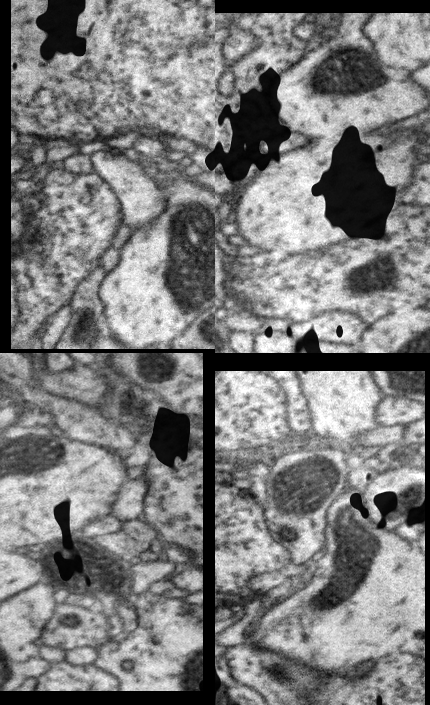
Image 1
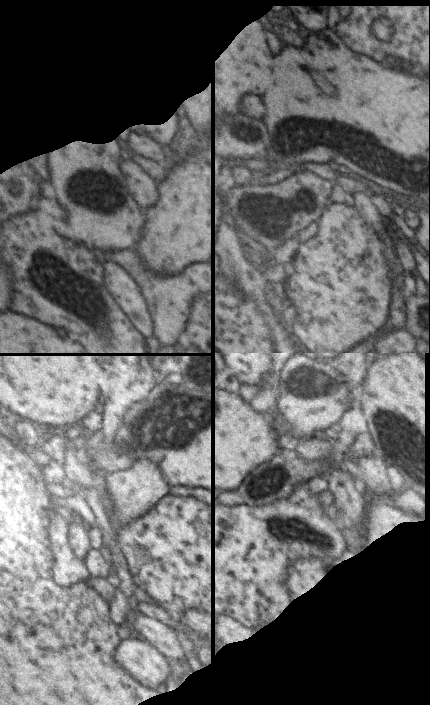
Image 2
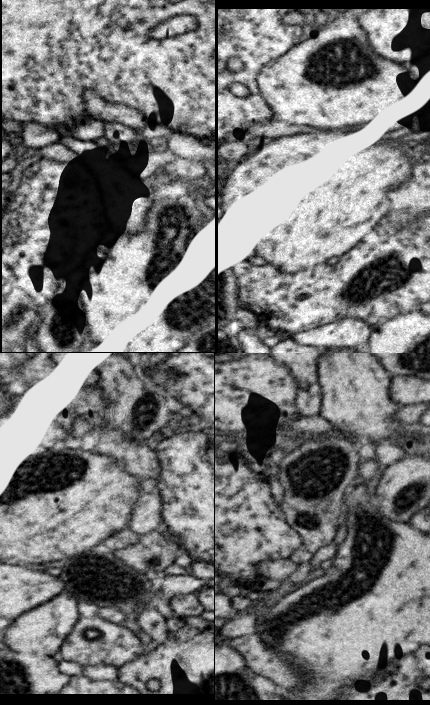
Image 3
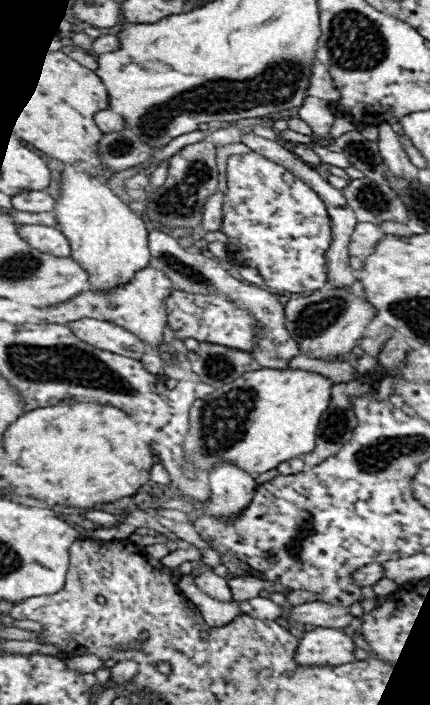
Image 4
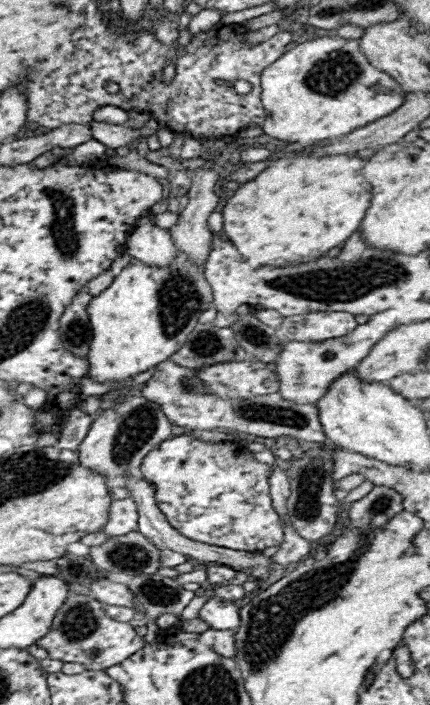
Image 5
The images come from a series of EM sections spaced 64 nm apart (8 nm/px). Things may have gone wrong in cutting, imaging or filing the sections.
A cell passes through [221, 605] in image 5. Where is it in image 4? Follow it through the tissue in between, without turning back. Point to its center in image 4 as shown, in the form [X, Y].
[318, 114]

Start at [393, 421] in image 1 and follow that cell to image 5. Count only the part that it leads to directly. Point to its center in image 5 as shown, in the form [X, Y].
[413, 387]

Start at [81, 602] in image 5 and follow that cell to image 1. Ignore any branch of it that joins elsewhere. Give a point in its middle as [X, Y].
[70, 627]

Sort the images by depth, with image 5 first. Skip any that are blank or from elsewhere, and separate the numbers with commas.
5, 4, 2, 3, 1

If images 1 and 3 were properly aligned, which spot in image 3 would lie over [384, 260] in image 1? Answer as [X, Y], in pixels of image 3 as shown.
[390, 258]

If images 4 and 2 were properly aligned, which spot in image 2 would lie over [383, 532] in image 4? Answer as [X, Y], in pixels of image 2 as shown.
[246, 596]

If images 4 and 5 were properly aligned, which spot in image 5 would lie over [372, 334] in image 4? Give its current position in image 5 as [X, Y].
[79, 433]

